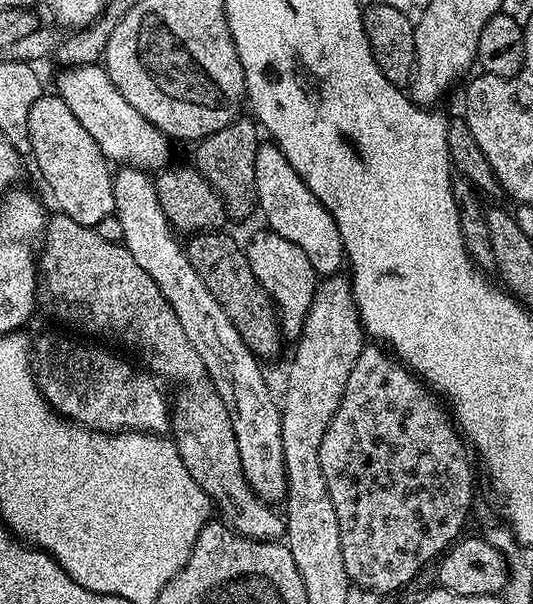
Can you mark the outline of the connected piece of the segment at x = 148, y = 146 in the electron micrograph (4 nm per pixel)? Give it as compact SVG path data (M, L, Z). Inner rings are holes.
M103 65L73 66L59 71L56 78L55 93L74 112L78 124L90 132L94 144L102 148L104 157L112 164L136 166L139 170L159 172L173 161L172 146L168 135L164 134L138 108L126 104L122 92L114 88L108 71ZM172 158L172 159L171 159Z

